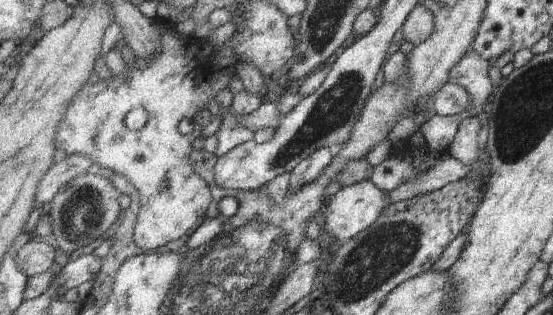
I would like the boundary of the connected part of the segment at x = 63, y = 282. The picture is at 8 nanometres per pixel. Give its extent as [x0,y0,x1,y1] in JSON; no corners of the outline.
[59,254,105,289]

